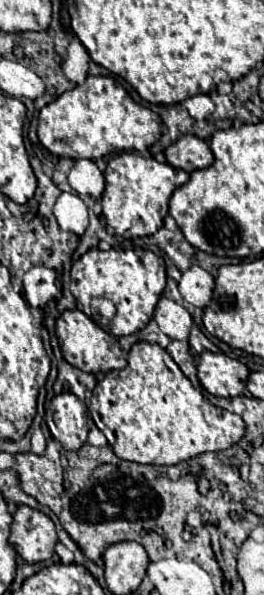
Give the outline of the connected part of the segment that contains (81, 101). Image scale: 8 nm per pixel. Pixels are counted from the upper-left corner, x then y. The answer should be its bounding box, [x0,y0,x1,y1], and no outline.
[37,77,163,159]

